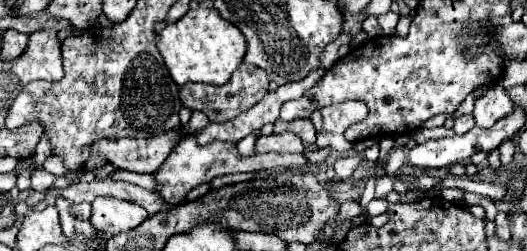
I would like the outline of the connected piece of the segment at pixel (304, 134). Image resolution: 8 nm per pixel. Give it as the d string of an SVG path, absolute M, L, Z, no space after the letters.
M278 119L274 123L274 133L284 133L284 131L296 133L304 145L314 145L314 141L316 141L316 129L310 119L294 119L290 123L284 123Z

